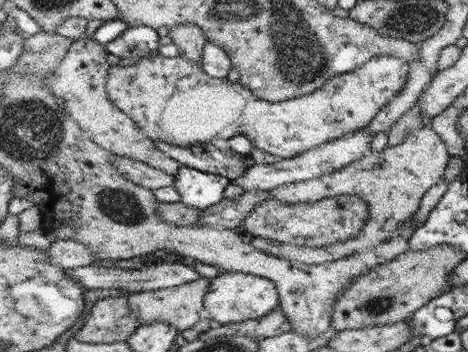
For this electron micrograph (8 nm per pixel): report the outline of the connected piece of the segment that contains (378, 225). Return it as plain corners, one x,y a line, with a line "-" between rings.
427,124
424,128
419,128
411,132
401,144
397,146
386,146
381,152
370,152
368,155
360,158
360,160
356,160
352,164
342,167
340,170
322,175
321,177
274,187
269,191
270,198
287,203
314,202
326,197
338,197
343,194
358,195
368,203
370,214
368,215
367,223
363,226
363,230
359,234
353,236
350,240
329,244
328,246
300,247
295,244
284,244
283,242
262,237
253,237
250,242
256,248
263,249
270,256
286,258
303,263
304,265
324,264
344,258
345,256
350,256
351,254
374,249
381,242
388,240
388,237
401,225
402,221
411,218
417,212
422,196
426,194
426,191
436,186
440,180
443,180
444,168
446,168
446,164
448,164
450,158
451,156
448,154
446,143
442,141
436,131
431,129
430,124

